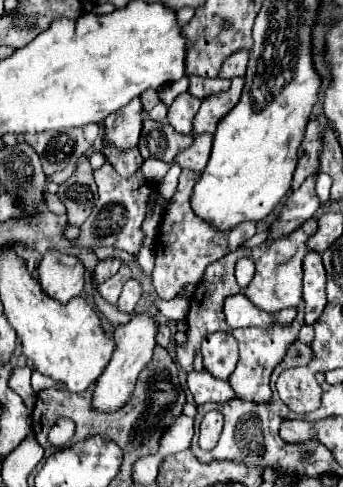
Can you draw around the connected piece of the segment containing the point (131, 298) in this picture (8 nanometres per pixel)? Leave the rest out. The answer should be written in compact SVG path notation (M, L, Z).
M130 278L126 284L124 284L124 288L122 288L122 294L120 294L120 300L118 300L118 310L120 312L132 312L134 310L134 306L138 304L138 300L142 298L142 286L140 286L140 282L138 280L134 280L134 278Z

